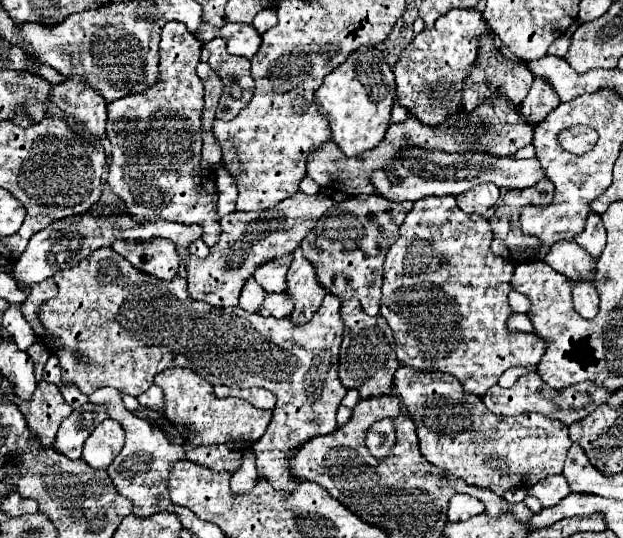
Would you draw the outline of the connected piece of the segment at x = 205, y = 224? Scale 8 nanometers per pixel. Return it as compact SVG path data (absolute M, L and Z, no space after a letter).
M168 21L160 41L160 77L146 93L126 95L108 103L106 135L112 143L108 173L110 189L124 199L128 213L138 223L156 219L182 225L200 225L208 247L218 241L218 191L216 169L202 167L202 111L204 89L196 75L202 43L184 23Z

